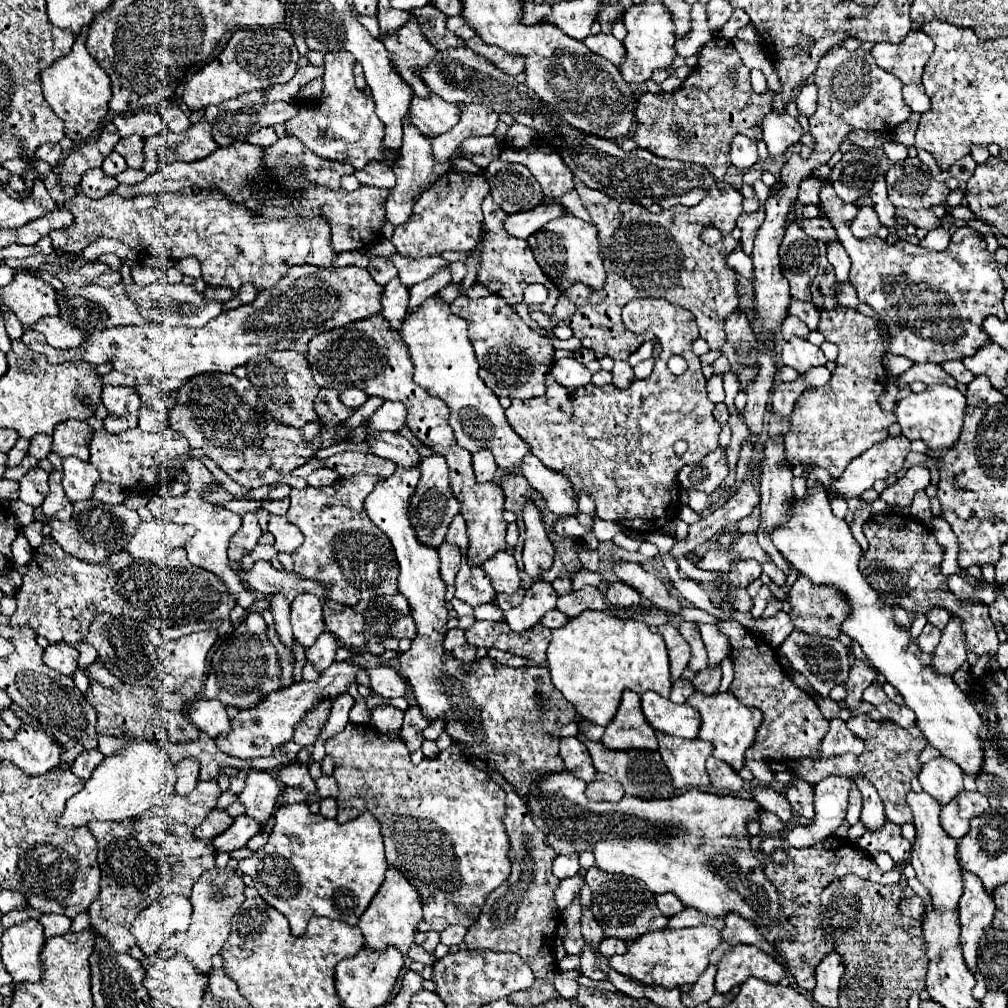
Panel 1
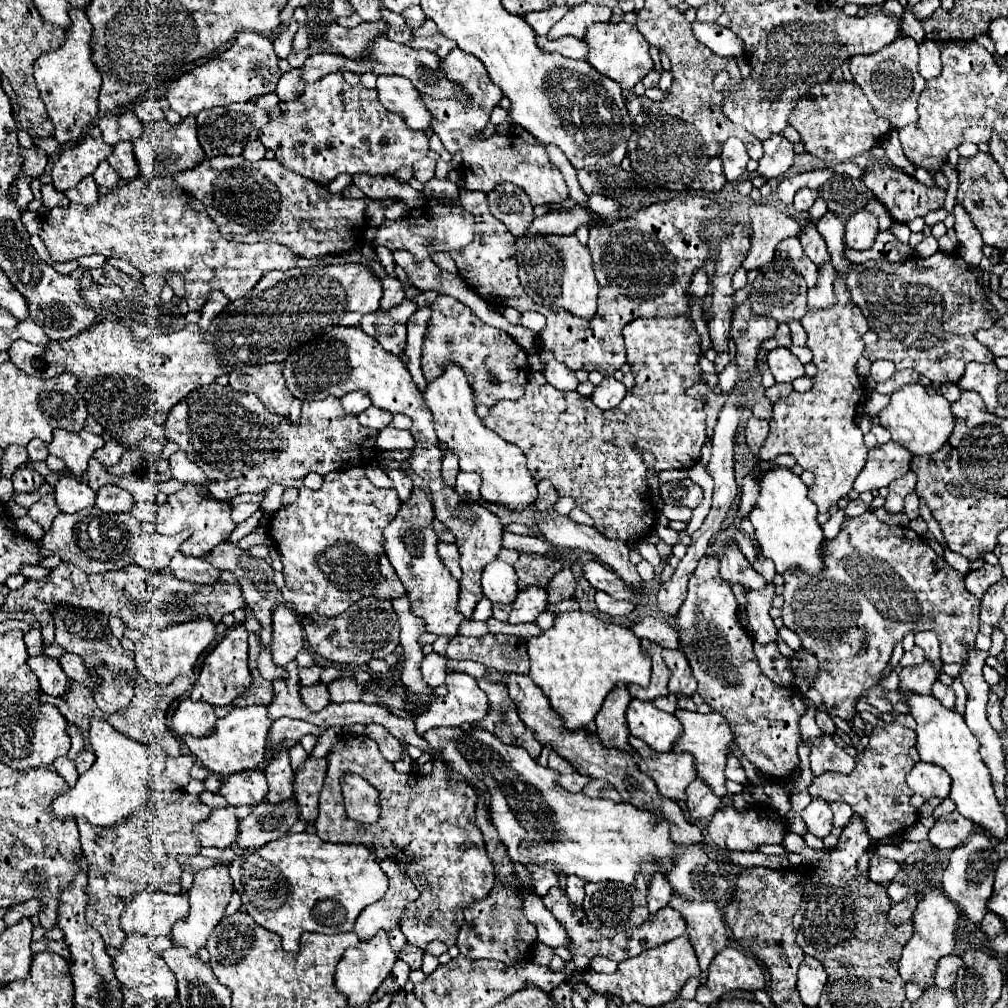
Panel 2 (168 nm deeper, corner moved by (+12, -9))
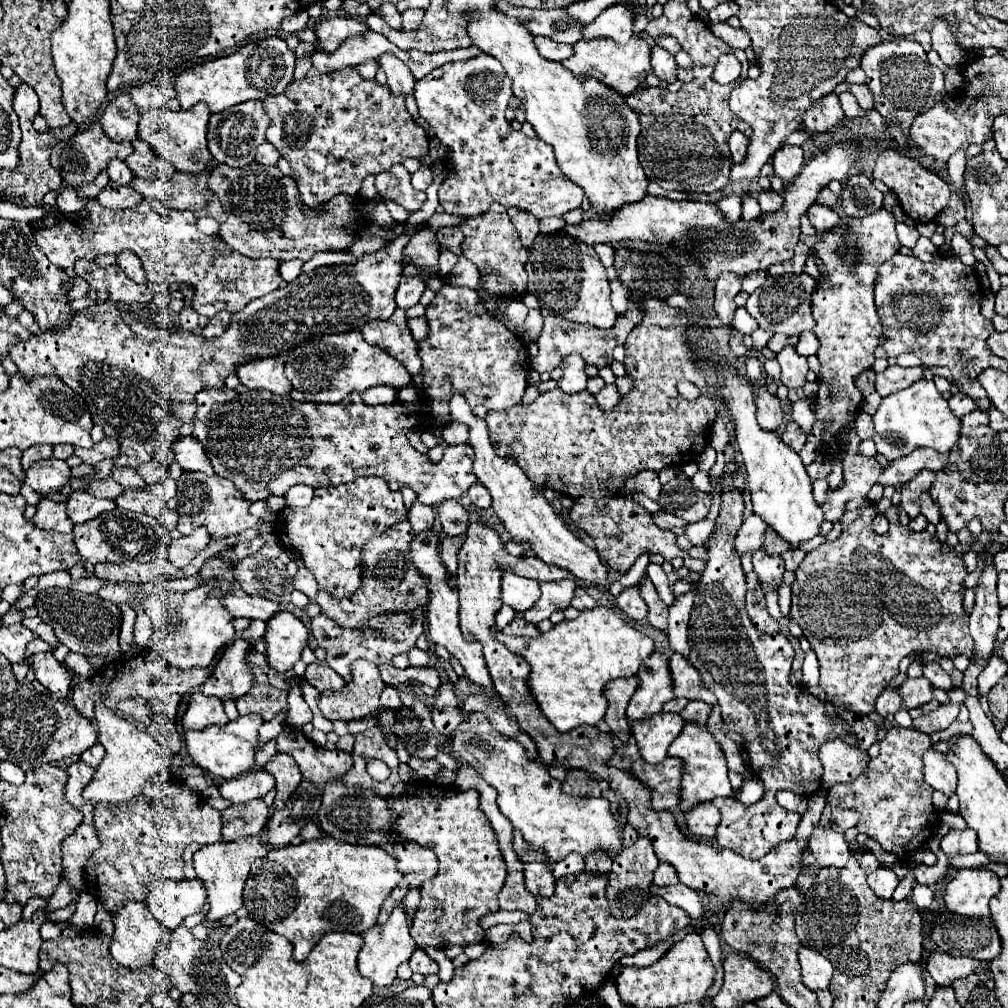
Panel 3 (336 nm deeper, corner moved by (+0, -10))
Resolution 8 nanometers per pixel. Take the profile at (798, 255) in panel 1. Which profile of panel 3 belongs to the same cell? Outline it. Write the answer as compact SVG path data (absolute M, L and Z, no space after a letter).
M805 273L767 279L763 287L759 287L755 293L749 295L745 309L751 313L751 317L755 317L759 327L765 331L783 335L801 335L803 331L811 331L815 327L815 321L811 317L811 295L815 287L817 287L815 279Z

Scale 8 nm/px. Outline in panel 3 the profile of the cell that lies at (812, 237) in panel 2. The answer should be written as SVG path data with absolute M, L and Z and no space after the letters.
M813 203L809 207L807 217L809 217L811 225L817 229L819 235L837 227L837 225L841 225L841 217L831 207L825 207L825 205L819 205L819 203Z

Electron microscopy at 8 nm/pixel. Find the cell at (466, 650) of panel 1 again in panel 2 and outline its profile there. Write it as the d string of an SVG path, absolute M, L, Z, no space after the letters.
M447 672L445 678L447 696L431 702L421 714L417 714L415 730L425 734L435 726L461 726L465 722L477 722L487 714L487 696L479 690L475 678L463 672Z

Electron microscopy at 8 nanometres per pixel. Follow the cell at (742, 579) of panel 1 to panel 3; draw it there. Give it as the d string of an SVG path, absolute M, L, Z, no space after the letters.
M751 513L743 519L743 525L735 537L735 547L739 553L745 553L745 551L757 551L761 549L763 545L763 539L765 539L765 529L767 529L767 523L763 523L763 519L759 519L759 515Z

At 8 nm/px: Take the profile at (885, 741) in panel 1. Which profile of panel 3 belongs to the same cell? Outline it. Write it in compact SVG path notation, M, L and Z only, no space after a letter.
M893 727L891 731L887 731L885 739L881 741L881 755L871 759L871 765L867 767L867 771L863 771L863 775L859 775L859 779L853 779L851 783L833 785L827 791L827 803L835 805L835 807L859 811L859 815L861 815L861 819L857 823L859 833L865 833L867 837L875 839L883 847L883 851L897 853L899 857L905 855L905 851L907 853L917 851L939 827L939 813L935 811L935 807L931 803L933 789L929 785L925 785L925 781L923 781L921 757L929 747L931 747L929 735L923 735L913 727L909 727L909 729Z

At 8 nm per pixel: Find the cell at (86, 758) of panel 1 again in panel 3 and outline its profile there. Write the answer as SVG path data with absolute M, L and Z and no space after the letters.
M95 743L91 749L83 751L83 755L81 755L81 761L85 761L89 767L97 767L97 765L101 763L103 755L105 755L105 751L103 751L103 745L101 745L101 743Z

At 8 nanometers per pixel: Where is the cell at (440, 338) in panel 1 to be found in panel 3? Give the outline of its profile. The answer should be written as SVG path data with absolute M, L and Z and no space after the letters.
M455 395L451 399L451 417L453 421L461 421L469 425L469 441L473 443L475 449L475 463L473 471L479 479L479 483L491 493L493 497L493 509L497 517L503 521L505 529L513 537L515 543L529 543L535 557L539 557L545 563L563 567L571 571L573 575L579 575L579 579L589 581L589 583L601 583L607 579L607 567L599 561L597 551L591 549L587 543L583 543L579 537L575 537L565 523L559 519L555 509L547 503L543 497L541 487L535 487L535 483L519 469L517 463L509 463L505 457L495 455L495 449L489 441L487 425L483 419L477 419L471 413L471 407L463 399L463 395Z

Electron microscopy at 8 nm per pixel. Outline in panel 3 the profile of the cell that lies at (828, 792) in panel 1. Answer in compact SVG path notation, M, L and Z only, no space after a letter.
M817 827L811 833L809 849L813 851L819 867L845 867L851 855L843 833L833 827Z

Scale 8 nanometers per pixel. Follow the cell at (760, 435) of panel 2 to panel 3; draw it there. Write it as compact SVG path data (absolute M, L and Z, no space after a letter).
M761 385L755 397L757 403L757 421L767 431L777 431L779 423L783 421L783 411L779 399L767 391L767 385Z

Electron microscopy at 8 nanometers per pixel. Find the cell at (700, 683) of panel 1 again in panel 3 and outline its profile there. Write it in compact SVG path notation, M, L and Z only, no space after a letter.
M689 701L687 707L681 711L681 717L683 717L687 723L707 725L709 713L711 713L711 707L709 707L707 703L703 703L703 701Z

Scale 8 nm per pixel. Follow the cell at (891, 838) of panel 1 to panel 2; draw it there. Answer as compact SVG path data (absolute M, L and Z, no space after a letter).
M875 850L869 852L869 880L871 882L879 882L879 884L885 884L885 882L891 882L897 872L899 872L899 862L895 860L889 860L889 858L883 858L879 856Z

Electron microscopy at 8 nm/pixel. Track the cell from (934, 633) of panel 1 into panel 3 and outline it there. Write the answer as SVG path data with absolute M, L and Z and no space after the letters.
M929 661L929 663L923 663L923 675L933 683L933 687L939 687L943 691L949 691L953 685L951 685L951 677L939 667L939 663L935 661Z

